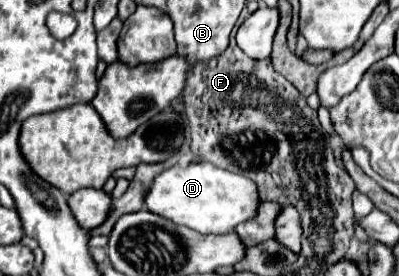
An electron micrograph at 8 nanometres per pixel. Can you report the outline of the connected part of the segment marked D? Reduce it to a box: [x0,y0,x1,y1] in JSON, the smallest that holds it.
[143,162,259,234]

